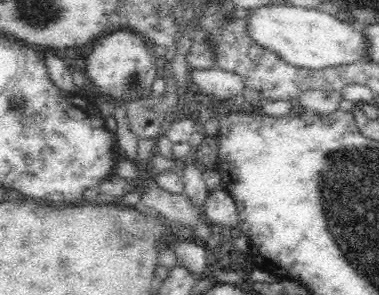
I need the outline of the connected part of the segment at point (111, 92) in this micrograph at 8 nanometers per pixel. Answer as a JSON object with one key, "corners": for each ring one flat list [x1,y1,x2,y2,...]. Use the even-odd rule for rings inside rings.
{"corners":[[118,27,109,29,92,43,92,52,86,60,85,76,95,94,106,94,125,103,142,96,152,96,152,82,156,80,158,70,154,65,154,55,145,39,128,29]]}

